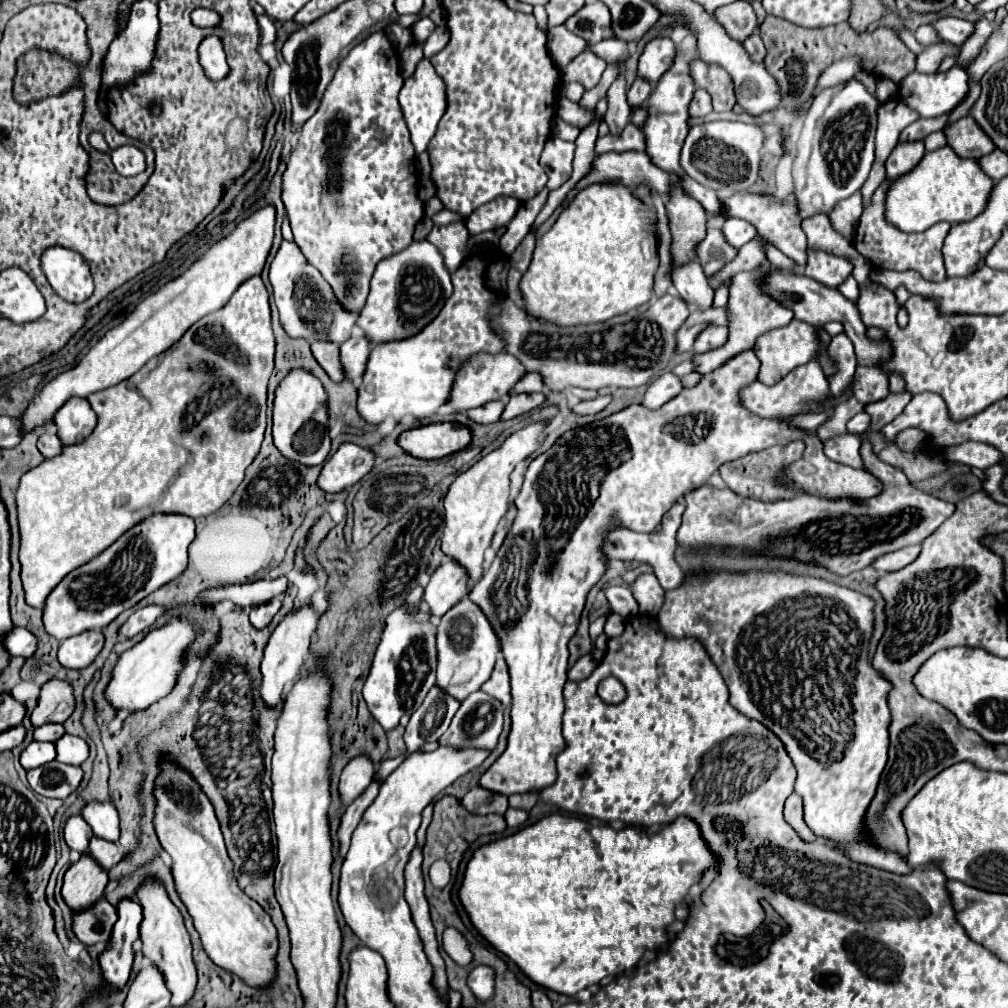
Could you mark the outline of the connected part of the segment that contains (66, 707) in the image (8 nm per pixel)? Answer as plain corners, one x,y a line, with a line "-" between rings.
53,678
43,684
35,710
31,712
31,724
41,726
47,722
65,722
75,708
71,684

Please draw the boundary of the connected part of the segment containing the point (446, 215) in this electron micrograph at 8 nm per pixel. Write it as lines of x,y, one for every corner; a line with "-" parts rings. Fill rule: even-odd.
441,210
433,216
433,224
453,224
453,222
465,222
465,218
451,210

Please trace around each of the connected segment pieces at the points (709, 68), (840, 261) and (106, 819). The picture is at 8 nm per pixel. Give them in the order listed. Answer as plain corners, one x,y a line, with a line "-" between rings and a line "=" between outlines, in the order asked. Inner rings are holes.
701,60
691,62
691,76
699,88
705,88
713,98
715,112
731,112
735,106
735,92
733,82
723,68
715,64
705,64
=
807,250
809,252
809,260
807,260
807,268
805,268
805,276
817,280
819,284
827,286
827,288
839,288
851,274
851,262
839,256
831,256
827,252
815,252
815,250
=
91,800
81,808
81,816
91,826
93,834
117,842
119,840
119,814
113,802
95,802

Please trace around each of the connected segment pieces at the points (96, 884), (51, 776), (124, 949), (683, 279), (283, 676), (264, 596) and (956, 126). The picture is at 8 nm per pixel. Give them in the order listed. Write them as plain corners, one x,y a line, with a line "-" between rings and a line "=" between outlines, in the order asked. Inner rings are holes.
83,854
79,862
71,864
71,868
65,872
61,894
71,910
83,910
103,896
107,882
107,870
101,868
97,860
91,860
89,854
=
57,760
27,770
27,780
33,792
47,798
65,800
81,782
83,772
79,766
59,764
=
121,900
117,906
119,920
109,938
109,946
99,954
99,966
107,990
121,990
129,984
133,968
133,942
139,938
143,908
135,900
=
695,264
679,266
673,270
673,286
677,288
679,296
695,310
709,310
713,306
715,290
711,288
707,276
703,274
703,268
=
303,608
303,610
297,610
295,614
287,614
285,620
271,634
265,646
263,662
261,662
261,684
259,684
259,694
267,710
275,710
281,704
285,686
291,684
299,676
303,664
307,662
311,634
315,628
317,628
317,616
313,614
311,608
=
277,578
277,580
259,580
253,584
243,584
243,586
231,586
231,588
215,588
213,592
203,592
199,596
201,602
205,604
219,604
223,600
231,600
239,608
249,608
263,604
275,596
279,596
287,588
287,578
=
963,116
961,120
949,124
945,130
947,144
953,152
959,152
961,158
981,158
995,150
991,138
979,128
979,124
971,116

